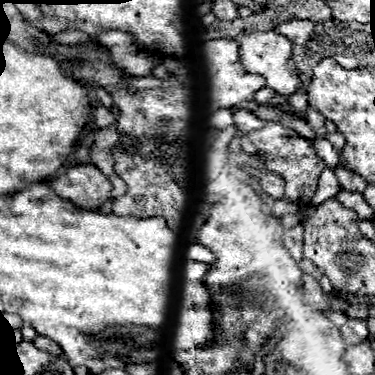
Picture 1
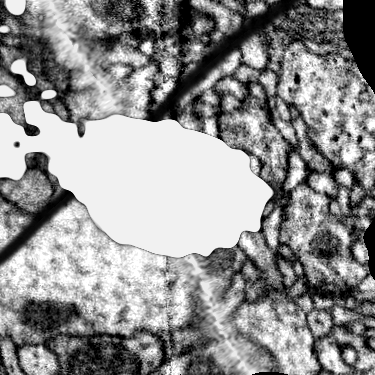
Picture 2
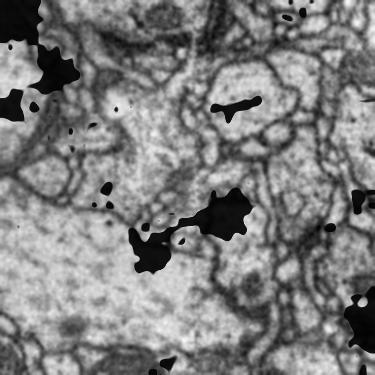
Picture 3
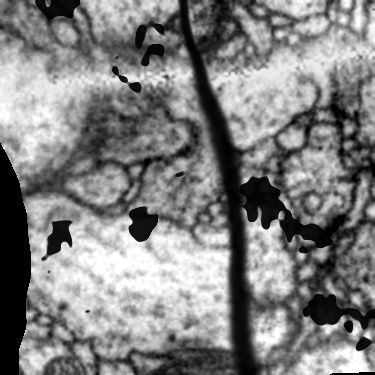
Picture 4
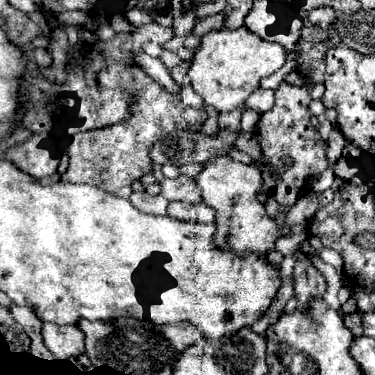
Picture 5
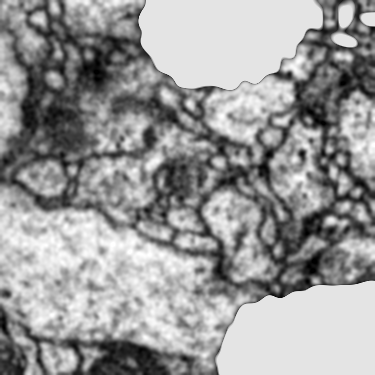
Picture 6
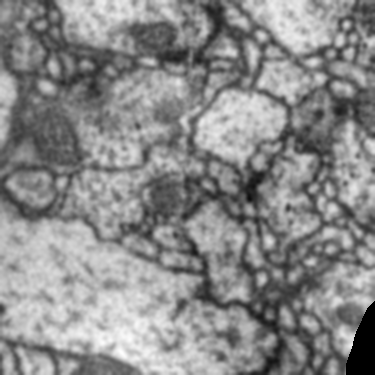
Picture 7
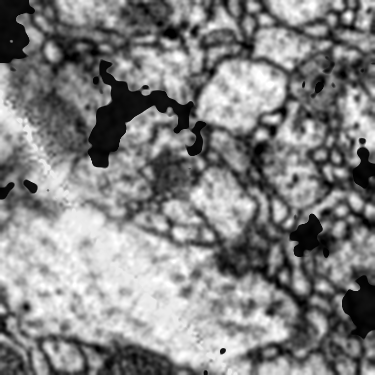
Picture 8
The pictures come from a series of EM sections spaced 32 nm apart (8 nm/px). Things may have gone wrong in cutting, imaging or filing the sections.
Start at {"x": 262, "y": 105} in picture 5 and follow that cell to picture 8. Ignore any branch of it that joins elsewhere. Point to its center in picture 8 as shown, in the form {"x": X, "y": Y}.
{"x": 259, "y": 136}

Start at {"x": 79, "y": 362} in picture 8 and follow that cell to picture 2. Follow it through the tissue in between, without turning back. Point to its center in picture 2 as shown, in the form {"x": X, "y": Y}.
{"x": 41, "y": 364}

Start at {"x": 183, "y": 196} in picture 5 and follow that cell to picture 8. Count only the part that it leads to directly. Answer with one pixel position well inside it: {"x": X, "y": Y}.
{"x": 179, "y": 211}

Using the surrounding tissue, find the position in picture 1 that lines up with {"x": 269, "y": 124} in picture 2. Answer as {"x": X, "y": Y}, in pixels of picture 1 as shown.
{"x": 300, "y": 141}

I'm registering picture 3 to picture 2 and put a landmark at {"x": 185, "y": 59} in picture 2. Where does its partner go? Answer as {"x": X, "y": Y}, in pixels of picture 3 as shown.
{"x": 217, "y": 63}

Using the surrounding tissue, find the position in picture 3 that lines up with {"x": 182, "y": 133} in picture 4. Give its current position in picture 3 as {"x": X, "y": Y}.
{"x": 117, "y": 131}

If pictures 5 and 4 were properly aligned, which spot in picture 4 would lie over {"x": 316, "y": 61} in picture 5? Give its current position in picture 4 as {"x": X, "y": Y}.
{"x": 349, "y": 97}

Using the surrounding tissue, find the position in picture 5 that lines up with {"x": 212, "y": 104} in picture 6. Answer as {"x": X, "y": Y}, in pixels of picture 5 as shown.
{"x": 199, "y": 72}

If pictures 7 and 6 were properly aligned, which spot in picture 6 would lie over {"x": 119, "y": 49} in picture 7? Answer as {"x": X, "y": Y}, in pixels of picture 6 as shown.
{"x": 121, "y": 35}

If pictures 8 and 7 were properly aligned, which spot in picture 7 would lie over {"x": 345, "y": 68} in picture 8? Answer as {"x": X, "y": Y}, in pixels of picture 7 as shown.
{"x": 345, "y": 104}

